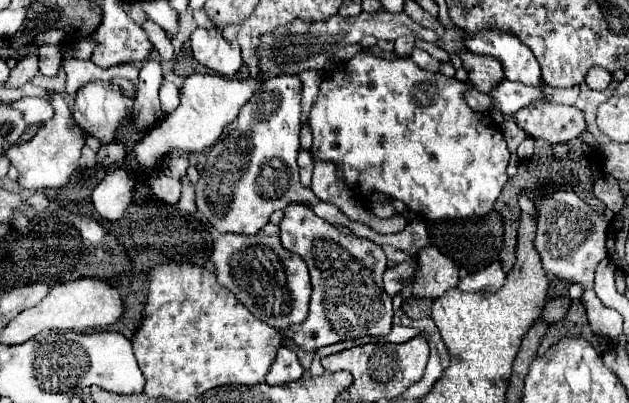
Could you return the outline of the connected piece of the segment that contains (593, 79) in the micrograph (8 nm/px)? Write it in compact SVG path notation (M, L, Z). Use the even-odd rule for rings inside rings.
M594 66L586 74L586 84L592 90L606 90L610 86L610 82L612 82L612 74L602 66Z

